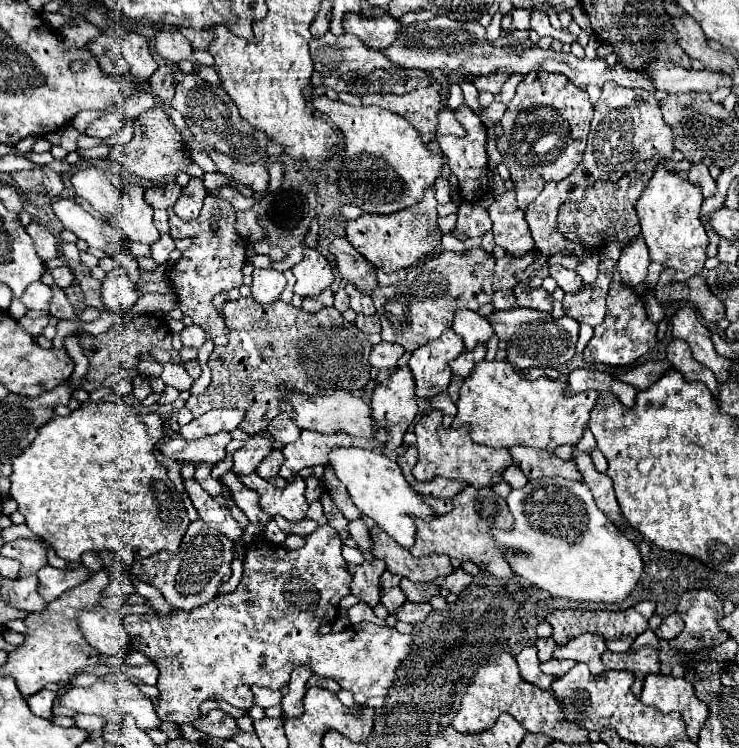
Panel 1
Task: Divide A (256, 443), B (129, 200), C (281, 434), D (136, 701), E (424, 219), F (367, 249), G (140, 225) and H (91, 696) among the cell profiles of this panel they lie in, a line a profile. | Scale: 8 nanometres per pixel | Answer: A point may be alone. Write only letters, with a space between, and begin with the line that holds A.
A
B G
C
D H
E F

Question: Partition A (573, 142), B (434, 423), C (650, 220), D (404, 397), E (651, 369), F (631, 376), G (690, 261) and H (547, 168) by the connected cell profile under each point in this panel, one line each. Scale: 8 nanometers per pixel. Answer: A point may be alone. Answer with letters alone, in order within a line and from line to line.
A H
B
C G
D
E F

